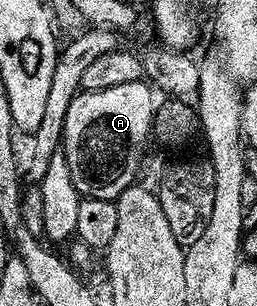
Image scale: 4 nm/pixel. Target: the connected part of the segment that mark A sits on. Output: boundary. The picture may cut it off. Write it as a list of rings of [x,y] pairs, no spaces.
[[[138,81],[125,83],[125,87],[83,91],[73,99],[61,152],[67,156],[80,198],[118,202],[119,196],[136,184],[147,140],[152,140],[155,128],[157,100],[151,91],[150,84]]]

